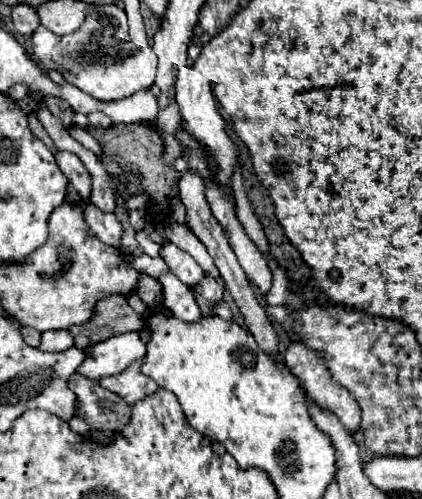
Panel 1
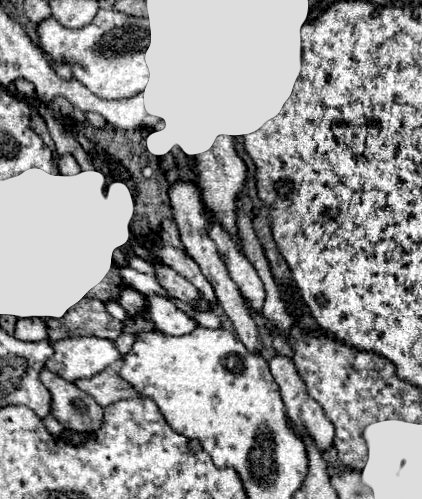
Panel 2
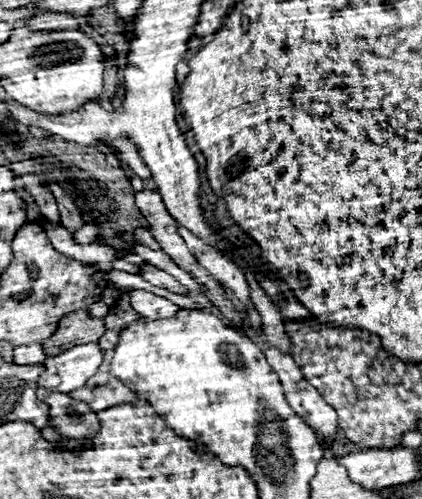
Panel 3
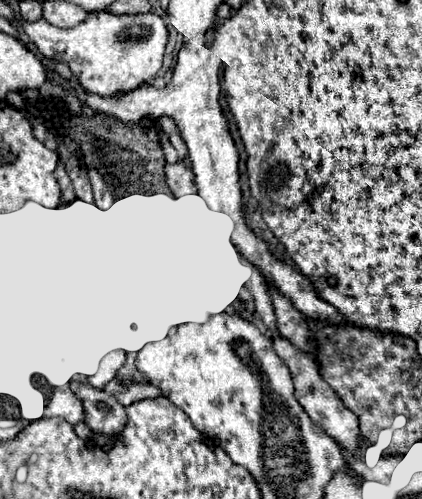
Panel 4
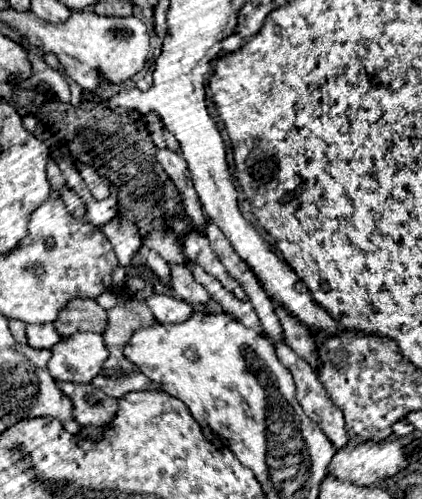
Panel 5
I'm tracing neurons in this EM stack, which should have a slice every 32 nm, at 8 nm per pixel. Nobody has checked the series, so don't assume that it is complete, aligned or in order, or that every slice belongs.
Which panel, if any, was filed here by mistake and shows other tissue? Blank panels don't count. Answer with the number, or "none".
none

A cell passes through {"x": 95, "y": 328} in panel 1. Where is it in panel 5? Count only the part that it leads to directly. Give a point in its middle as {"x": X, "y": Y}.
{"x": 83, "y": 315}

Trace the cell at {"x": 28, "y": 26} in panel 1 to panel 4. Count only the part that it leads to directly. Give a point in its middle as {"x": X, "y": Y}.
{"x": 30, "y": 11}

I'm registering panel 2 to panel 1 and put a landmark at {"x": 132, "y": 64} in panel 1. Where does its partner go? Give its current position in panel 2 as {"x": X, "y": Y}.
{"x": 139, "y": 64}

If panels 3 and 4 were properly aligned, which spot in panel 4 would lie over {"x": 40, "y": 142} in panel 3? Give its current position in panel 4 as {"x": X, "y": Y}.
{"x": 91, "y": 126}

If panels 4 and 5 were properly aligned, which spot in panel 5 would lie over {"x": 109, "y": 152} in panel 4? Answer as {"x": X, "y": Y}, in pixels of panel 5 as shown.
{"x": 102, "y": 143}

